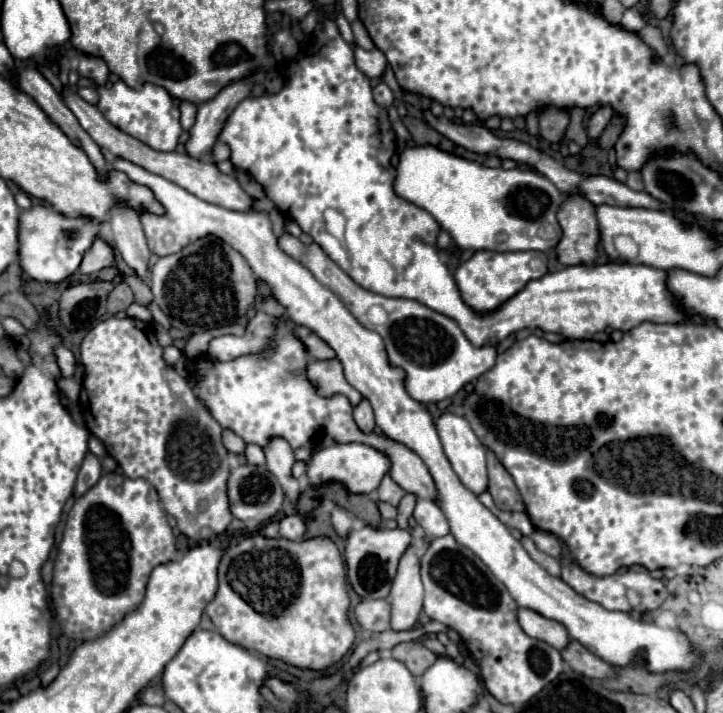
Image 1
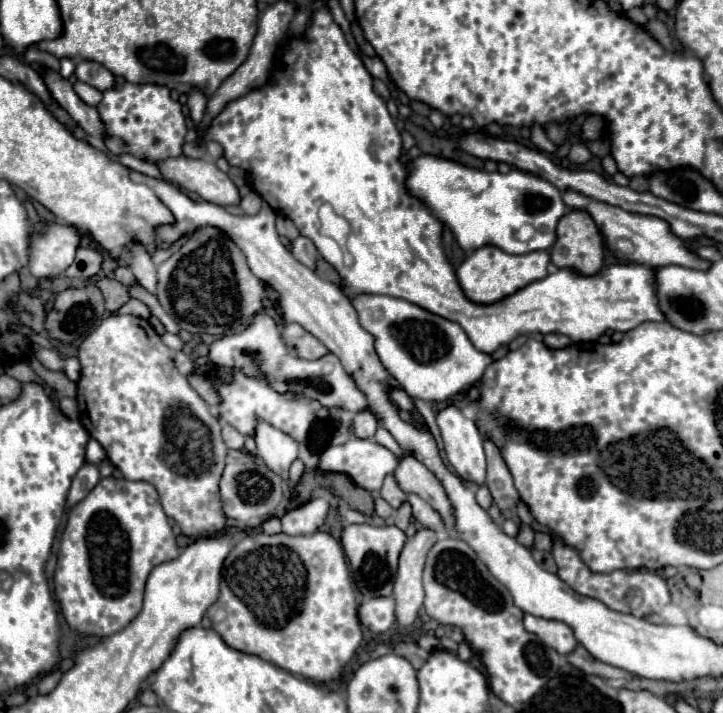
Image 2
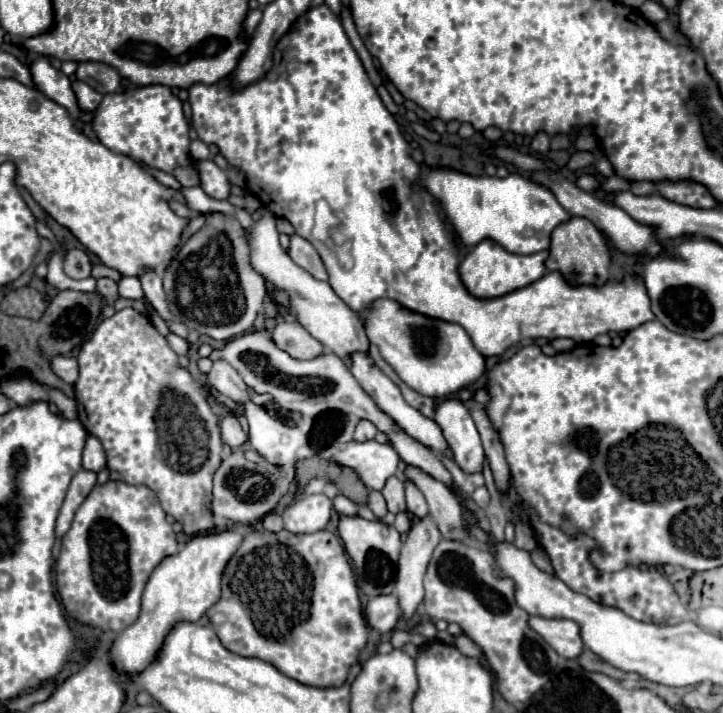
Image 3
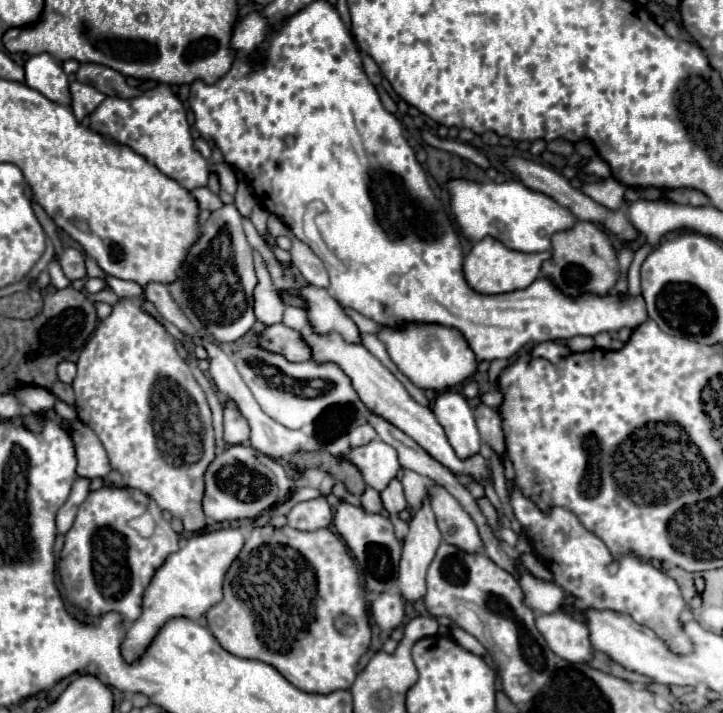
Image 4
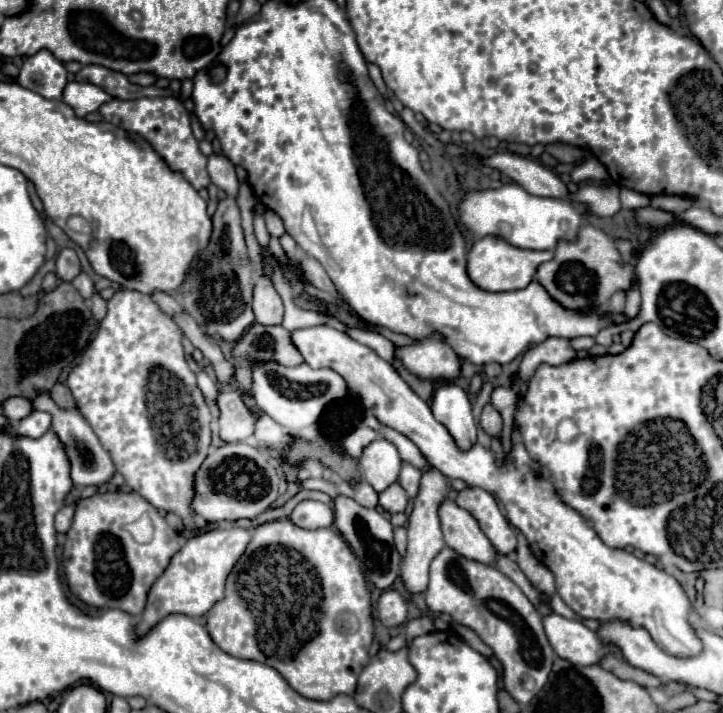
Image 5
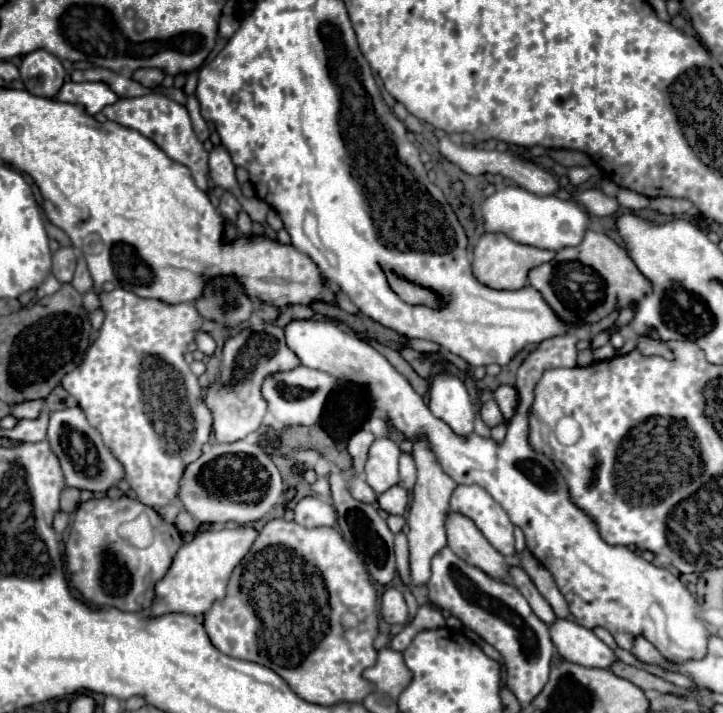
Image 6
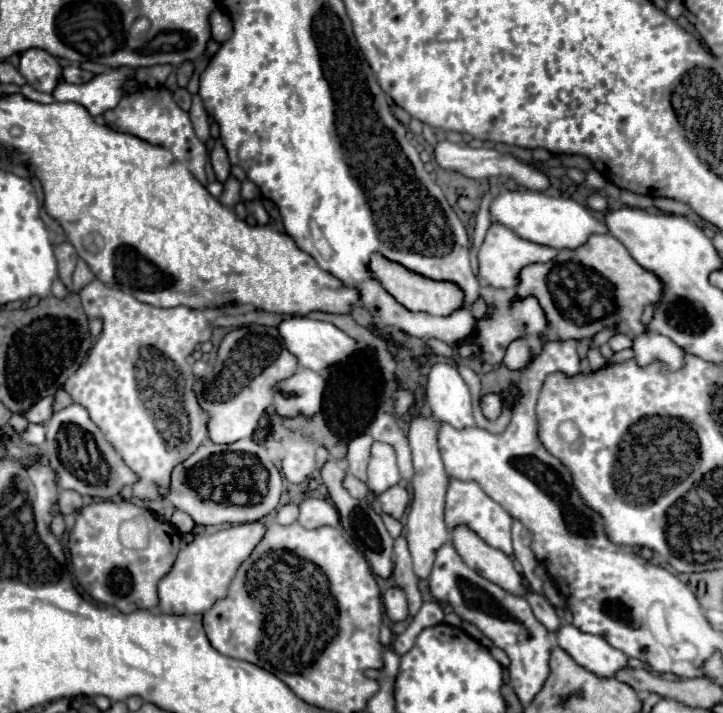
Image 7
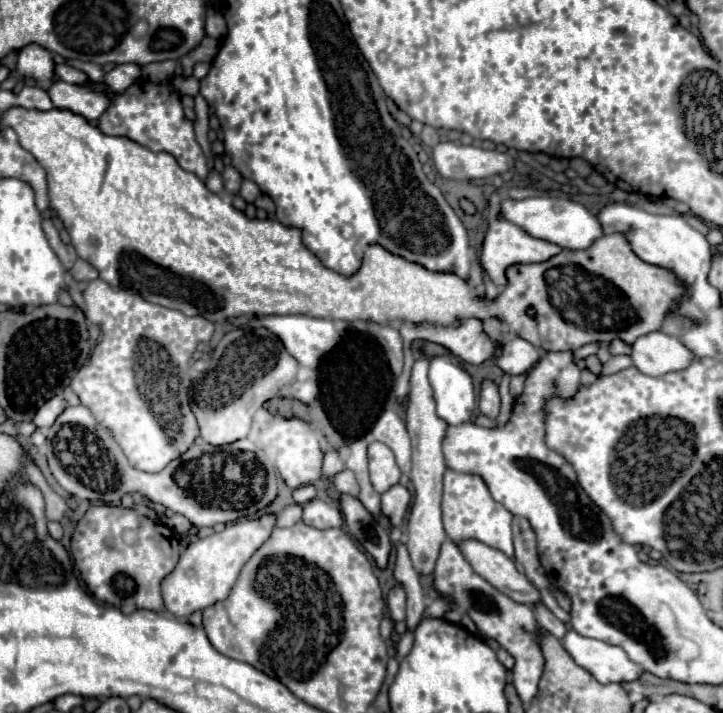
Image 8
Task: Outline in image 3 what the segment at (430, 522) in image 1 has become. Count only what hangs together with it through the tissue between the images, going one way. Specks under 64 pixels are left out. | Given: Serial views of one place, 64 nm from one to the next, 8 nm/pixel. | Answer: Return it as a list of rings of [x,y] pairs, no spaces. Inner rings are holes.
[[[404,480],[404,488],[406,488],[406,502],[408,502],[408,510],[420,518],[428,514],[428,506],[424,500],[424,494],[418,490],[418,486],[412,480]]]

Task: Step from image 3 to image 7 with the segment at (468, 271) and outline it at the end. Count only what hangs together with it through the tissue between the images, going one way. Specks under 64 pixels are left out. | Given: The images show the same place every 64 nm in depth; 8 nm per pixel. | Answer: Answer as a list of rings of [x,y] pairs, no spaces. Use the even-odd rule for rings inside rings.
[[[494,222],[488,228],[488,234],[484,238],[484,244],[478,252],[478,262],[480,262],[480,276],[492,286],[492,288],[514,288],[518,282],[518,272],[534,262],[550,262],[558,254],[556,248],[542,246],[530,240],[520,238],[514,230],[510,230],[504,224]]]

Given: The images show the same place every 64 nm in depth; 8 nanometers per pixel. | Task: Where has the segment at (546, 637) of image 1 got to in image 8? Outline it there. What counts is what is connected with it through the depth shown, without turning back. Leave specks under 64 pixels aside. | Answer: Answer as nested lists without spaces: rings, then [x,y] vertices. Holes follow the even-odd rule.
[[[570,630],[562,644],[574,662],[586,668],[602,684],[636,682],[644,674],[644,670],[634,664],[622,648],[606,644],[602,640],[586,638]]]

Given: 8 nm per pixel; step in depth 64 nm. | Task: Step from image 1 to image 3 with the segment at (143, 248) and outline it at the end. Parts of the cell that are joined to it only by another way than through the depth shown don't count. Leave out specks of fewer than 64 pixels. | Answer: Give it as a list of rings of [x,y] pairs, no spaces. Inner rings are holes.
[[[152,272],[152,276],[144,276],[142,282],[142,290],[144,290],[144,296],[146,300],[154,306],[154,310],[166,320],[166,322],[172,322],[174,320],[174,314],[170,312],[170,306],[168,306],[168,300],[166,300],[166,292],[162,288],[162,278],[156,276],[156,272]]]

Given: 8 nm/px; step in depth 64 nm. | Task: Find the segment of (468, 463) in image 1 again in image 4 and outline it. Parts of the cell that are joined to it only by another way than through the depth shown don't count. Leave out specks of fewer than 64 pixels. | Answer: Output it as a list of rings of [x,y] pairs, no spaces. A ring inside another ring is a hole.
[[[456,390],[438,392],[432,412],[460,458],[468,458],[480,450],[480,434],[464,394]]]

